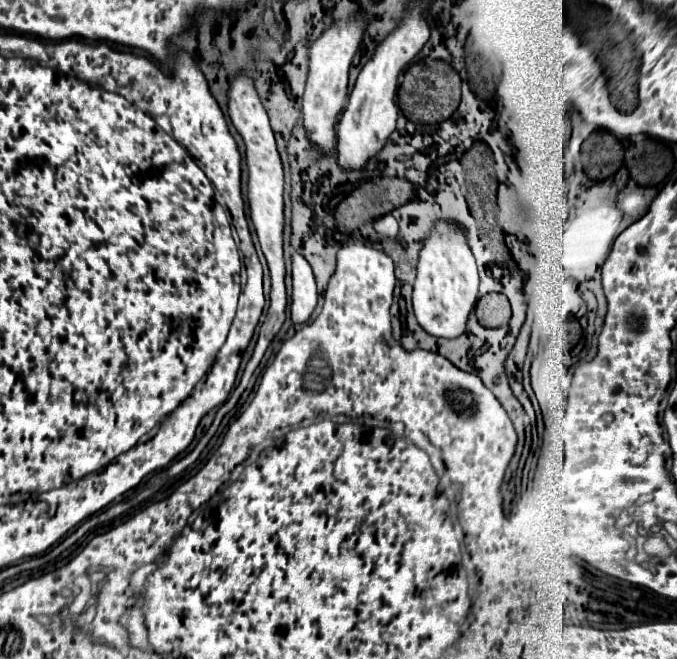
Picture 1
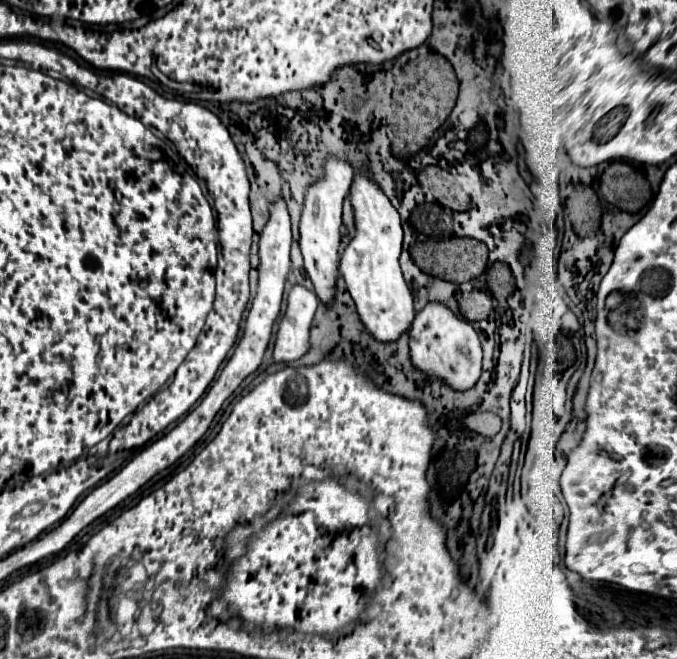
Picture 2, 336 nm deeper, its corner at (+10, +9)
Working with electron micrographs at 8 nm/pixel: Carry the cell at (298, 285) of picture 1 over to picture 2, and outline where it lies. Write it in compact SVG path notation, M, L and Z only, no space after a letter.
M294 284L288 294L288 308L280 320L276 344L274 344L274 360L276 362L294 362L302 358L308 350L308 330L312 316L316 312L318 298L302 284Z

